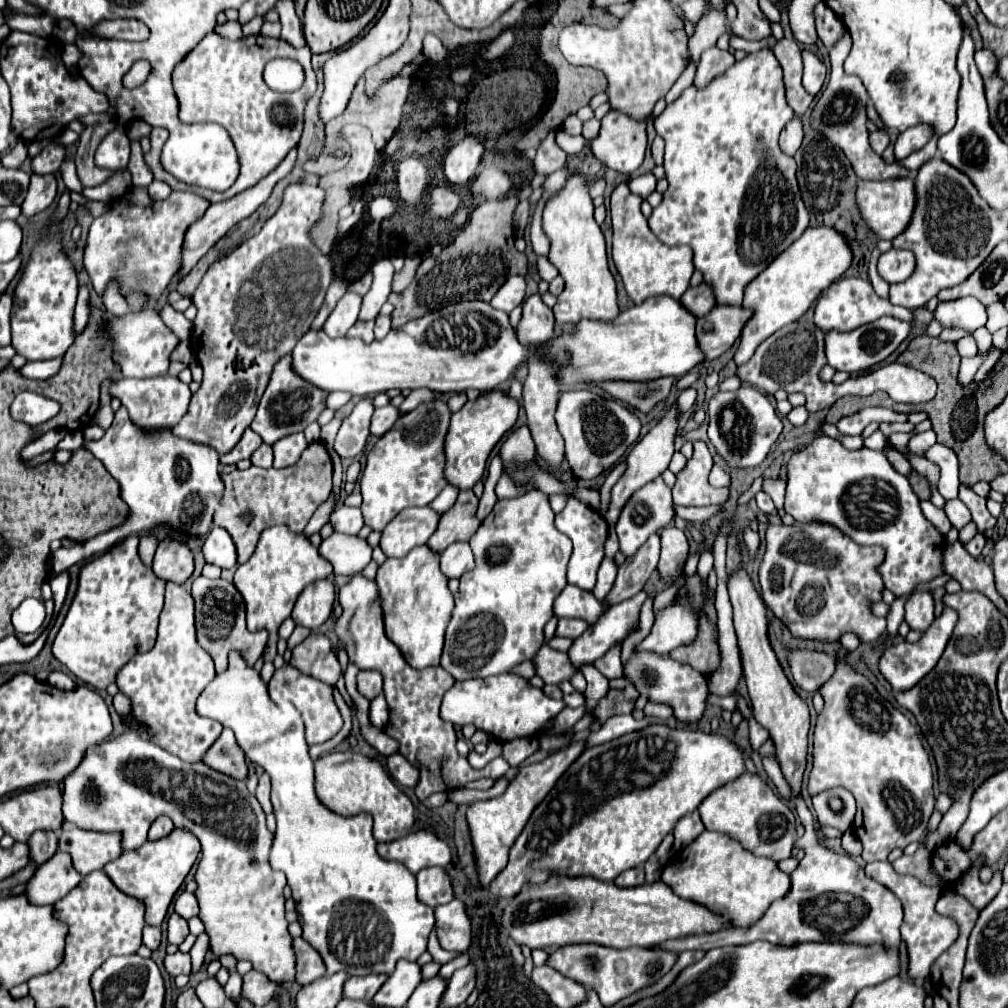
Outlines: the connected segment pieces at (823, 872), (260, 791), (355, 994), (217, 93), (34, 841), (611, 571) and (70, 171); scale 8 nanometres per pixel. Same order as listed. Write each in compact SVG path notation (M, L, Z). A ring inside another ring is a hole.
M795 799L797 801L797 815L801 825L805 825L805 835L797 839L796 846L801 847L805 851L805 857L799 861L799 867L791 873L791 891L775 901L767 913L753 923L749 929L723 929L723 933L709 933L707 937L683 937L683 941L669 941L667 945L655 945L655 949L661 951L689 951L689 949L715 949L715 947L725 947L725 945L745 945L757 939L765 939L771 943L779 943L779 945L799 945L799 943L807 943L807 941L823 941L823 943L851 943L851 945L881 945L887 949L899 949L901 945L901 933L899 927L903 923L903 907L901 901L883 885L875 883L873 879L865 877L863 867L853 861L849 855L839 855L827 847L823 847L817 841L815 835L815 823L811 817L811 811L807 809L803 799Z
M263 773L259 777L259 785L257 785L257 801L261 803L263 811L269 815L271 813L271 801L269 801L269 793L271 793L271 779L267 773Z
M365 975L365 977L349 977L343 985L343 997L347 999L363 999L371 1003L373 995L385 983L387 975Z
M207 33L203 41L187 55L174 69L172 74L175 93L179 99L179 119L183 123L201 123L211 121L221 125L229 135L237 149L239 157L239 177L237 181L223 193L201 189L193 185L185 185L163 171L159 163L161 147L167 139L167 129L153 129L151 131L151 151L145 153L145 163L153 171L155 181L165 181L173 191L191 191L199 193L201 197L207 197L207 201L217 203L223 199L229 199L249 187L253 187L261 177L265 177L269 171L273 171L283 157L289 153L291 147L295 147L301 139L303 131L303 109L307 99L315 93L317 81L315 73L311 69L311 51L307 47L293 49L283 39L271 39L263 35L249 35L241 37L237 41L229 41L219 37L217 33ZM277 57L295 59L305 69L305 83L295 93L277 93L271 91L263 81L263 67Z
M35 831L29 841L29 853L31 853L31 863L41 865L45 863L57 849L57 833L53 831Z
M605 557L601 561L601 567L597 571L596 585L592 591L595 597L599 601L603 601L603 597L607 595L607 591L613 587L613 581L615 581L615 575L617 575L617 561L613 557Z
M67 157L67 159L63 161L63 165L61 165L61 175L63 175L65 185L67 185L71 191L77 191L77 193L83 191L81 183L79 183L79 179L77 179L77 173L75 173L75 163L73 163L73 159Z

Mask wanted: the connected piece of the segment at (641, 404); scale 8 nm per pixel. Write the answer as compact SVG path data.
M663 377L645 383L601 383L601 387L633 409L651 411L655 403L667 399L673 383L673 377Z

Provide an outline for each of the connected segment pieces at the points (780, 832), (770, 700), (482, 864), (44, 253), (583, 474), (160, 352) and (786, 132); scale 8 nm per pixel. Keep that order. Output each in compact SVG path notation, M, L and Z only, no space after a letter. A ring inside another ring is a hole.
M743 773L735 781L723 785L721 789L713 791L701 805L699 805L701 821L705 829L729 833L741 841L741 845L759 857L771 857L775 861L787 859L791 855L793 843L797 839L797 821L791 809L779 795L757 775L757 773Z
M743 569L729 577L729 597L733 603L733 625L739 639L743 675L749 689L749 699L753 705L755 721L769 731L769 737L775 745L775 755L781 765L783 777L791 787L793 797L801 795L803 773L807 767L807 749L809 749L809 709L807 703L793 691L787 681L771 645L767 639L767 613L761 597L757 595L751 579Z
M583 741L573 743L567 749L557 751L539 763L527 765L517 773L515 779L511 779L503 795L487 799L487 801L475 801L469 805L465 819L469 825L477 877L479 877L481 887L487 887L495 879L495 875L507 865L509 847L515 843L515 837L519 837L519 833L523 831L523 825L529 821L533 809L539 805L539 801L543 801L543 797L551 791L551 787L565 773L565 769L575 761L575 757L579 757L581 751L583 751Z
M61 235L41 241L25 267L13 293L11 309L11 345L27 361L63 357L73 343L73 309L77 299L77 275L61 249Z
M589 389L563 391L559 395L555 421L565 441L565 457L569 461L569 469L577 479L593 479L603 469L617 463L625 455L627 447L639 439L641 431L641 423L631 409L619 405L613 399L603 399Z
M147 309L141 313L129 313L125 317L107 317L109 319L109 329L111 331L127 331L121 335L115 351L115 359L121 363L121 371L125 377L159 377L167 373L169 367L169 355L177 343L177 335L167 329L167 325L161 321L159 313L155 309ZM155 347L155 351L151 349Z
M795 117L795 119L791 119L791 121L785 125L785 129L781 131L779 147L783 149L783 153L787 153L789 157L793 157L795 151L799 149L799 145L801 145L801 141L803 141L803 127L801 127L799 117Z

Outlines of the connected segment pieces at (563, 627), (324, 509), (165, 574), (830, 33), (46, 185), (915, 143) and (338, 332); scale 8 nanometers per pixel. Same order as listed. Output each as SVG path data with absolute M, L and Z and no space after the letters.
M563 619L557 623L557 637L579 637L587 629L587 623L581 619Z
M331 499L327 501L327 503L323 503L319 509L317 509L317 513L311 517L311 521L307 523L307 529L303 531L303 535L313 535L313 533L317 533L327 521L329 521L329 515L331 515L331 511L333 511L333 503L331 503Z
M163 541L155 551L153 571L165 581L183 585L193 573L193 555L177 541Z
M821 1L815 7L815 25L817 25L817 35L823 41L823 45L827 49L831 49L835 45L835 41L839 41L839 37L843 37L845 27L841 23L841 19Z
M33 173L29 193L21 205L23 215L33 217L35 213L41 213L53 203L55 195L57 195L57 177L51 173L47 173L47 177L39 177L37 173Z
M913 125L911 129L905 129L895 141L895 159L903 159L921 149L927 141L931 141L931 137L931 125Z
M345 293L331 311L331 315L327 317L323 331L329 337L343 337L349 331L349 327L357 321L359 307L361 307L361 297L357 293Z

